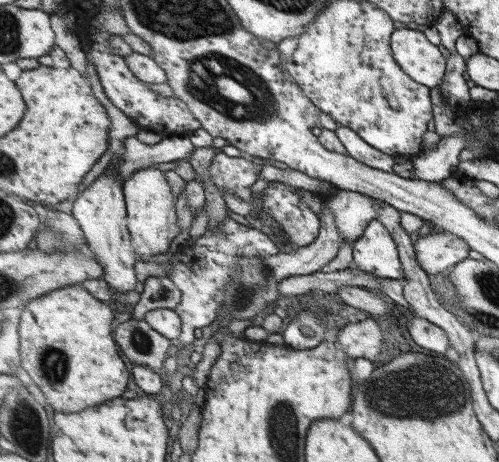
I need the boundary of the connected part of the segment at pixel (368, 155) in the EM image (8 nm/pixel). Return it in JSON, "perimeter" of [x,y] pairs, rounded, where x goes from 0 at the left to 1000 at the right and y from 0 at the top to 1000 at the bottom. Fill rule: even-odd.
{"perimeter":[[[677,273],[671,286],[691,310],[695,320],[691,333],[697,340],[715,344],[717,351],[731,353],[735,359],[752,361],[756,368],[786,372],[788,357],[794,355],[792,342],[745,320],[711,284],[691,273]]]}

